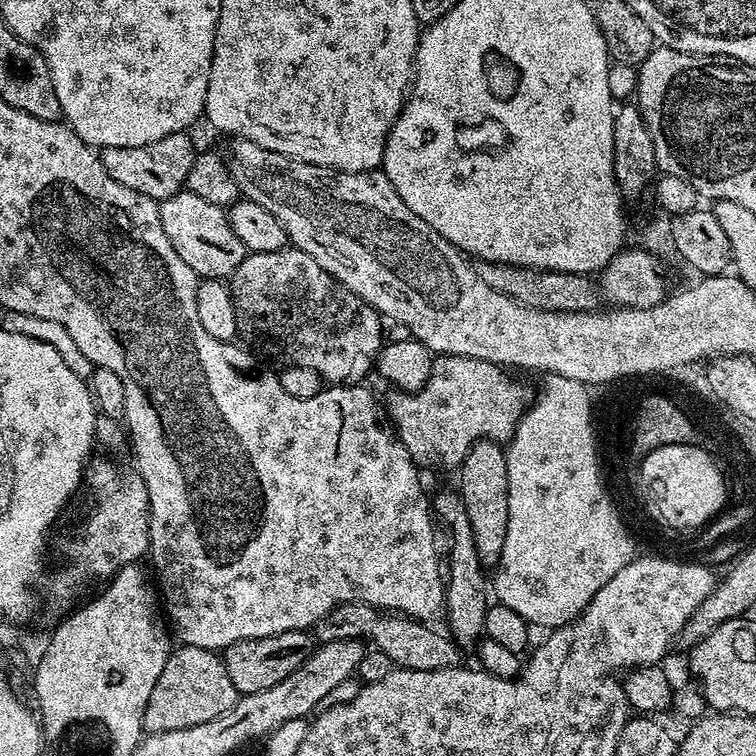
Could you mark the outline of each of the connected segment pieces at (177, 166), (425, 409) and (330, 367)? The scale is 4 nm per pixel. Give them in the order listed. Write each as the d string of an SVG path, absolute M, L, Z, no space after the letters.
M187 131L175 132L146 146L106 148L99 153L99 158L116 182L122 182L122 186L159 202L178 194L188 183L190 166L198 155L198 148L192 145L188 135Z
M440 354L435 357L424 388L393 391L388 400L388 416L412 463L421 469L456 470L480 441L511 441L525 413L532 407L534 395L530 385L511 380L504 372L507 371L501 365L489 360Z
M285 246L278 250L270 250L269 252L251 252L249 251L241 264L236 268L235 272L230 277L230 287L232 290L232 301L236 307L238 317L238 328L241 333L253 332L256 336L261 336L264 340L273 340L276 343L276 348L289 360L292 364L297 364L300 368L305 368L308 372L317 372L328 386L356 386L367 378L378 364L378 357L381 354L381 349L386 344L384 338L384 324L380 312L373 305L363 300L361 296L351 292L344 287L340 281L336 280L328 273L328 269L321 266L310 254L306 254L300 248L295 246Z

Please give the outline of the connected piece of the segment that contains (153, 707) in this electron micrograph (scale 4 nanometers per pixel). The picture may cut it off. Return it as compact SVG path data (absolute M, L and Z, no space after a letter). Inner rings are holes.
M198 646L177 647L168 656L162 675L150 690L150 702L144 711L145 733L186 730L188 726L198 726L226 714L236 705L238 693L223 659L211 648Z

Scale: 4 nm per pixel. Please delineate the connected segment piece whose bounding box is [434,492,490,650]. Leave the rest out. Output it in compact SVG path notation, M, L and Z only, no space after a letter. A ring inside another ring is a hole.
M438 493L436 504L434 500L434 508L435 511L436 508L440 511L452 532L452 553L448 556L448 564L446 560L446 591L443 607L443 611L448 612L449 629L447 628L447 631L451 639L455 641L457 648L467 650L473 647L472 649L475 649L478 641L484 636L484 623L490 604L489 601L484 601L484 580L480 577L482 572L470 534L470 522L466 518L464 504L460 501L459 495L455 493Z

